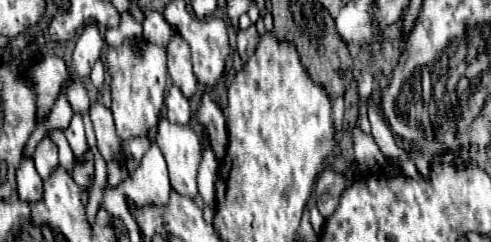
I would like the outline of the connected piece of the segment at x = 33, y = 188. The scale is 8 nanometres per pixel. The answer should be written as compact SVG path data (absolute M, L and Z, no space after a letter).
M24 158L16 172L16 182L18 182L18 196L20 200L34 204L44 196L44 184L42 178L38 176L32 158Z

